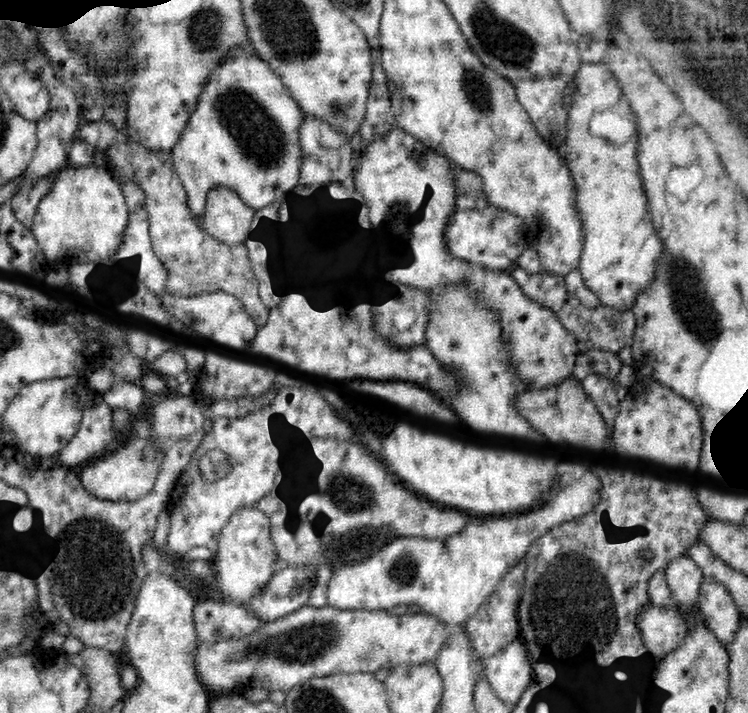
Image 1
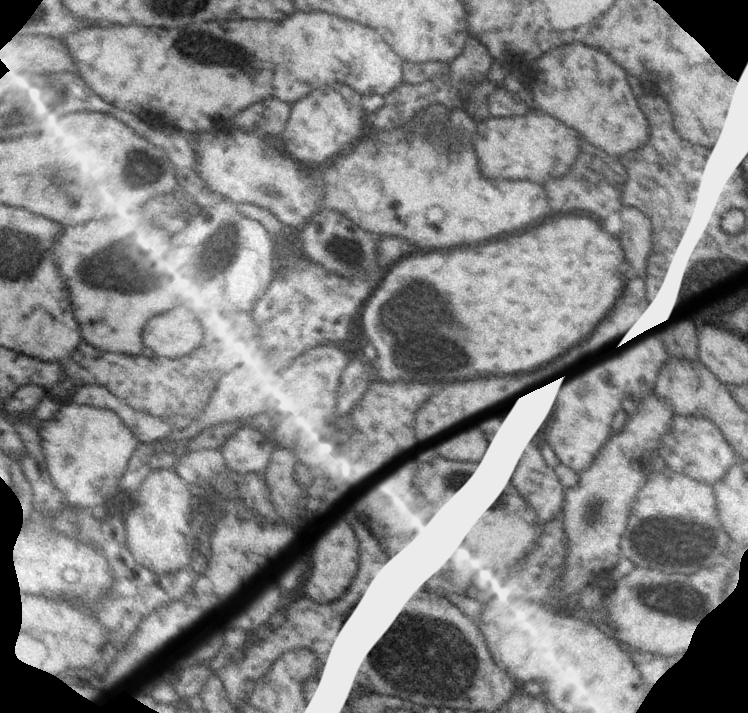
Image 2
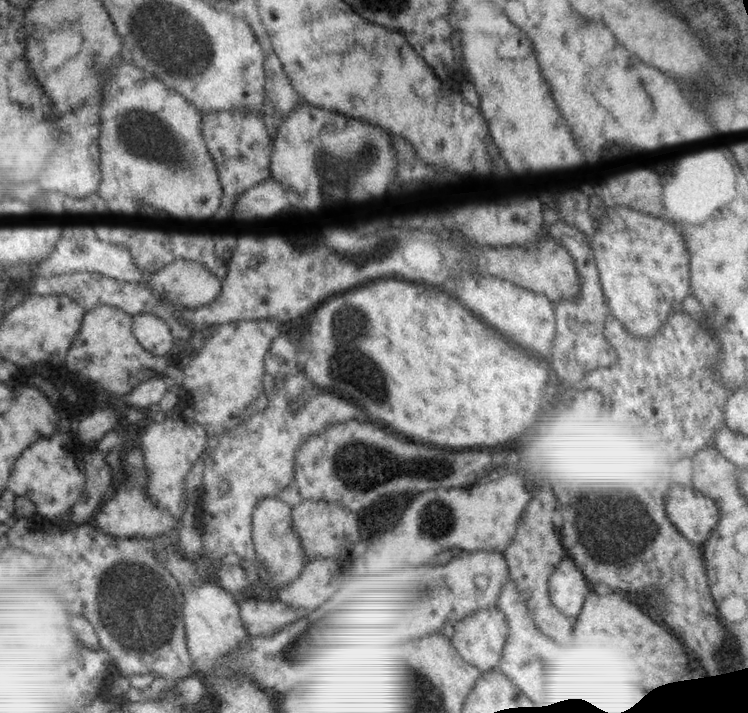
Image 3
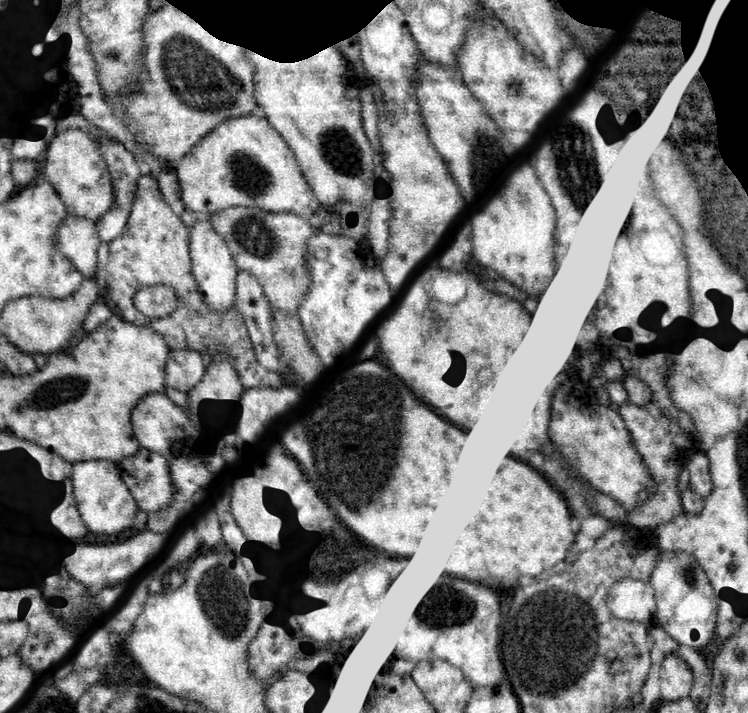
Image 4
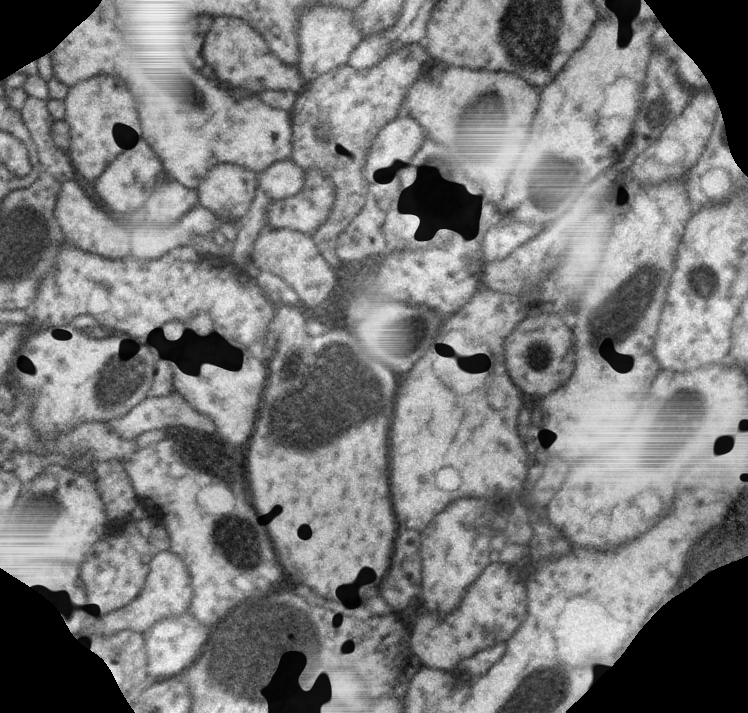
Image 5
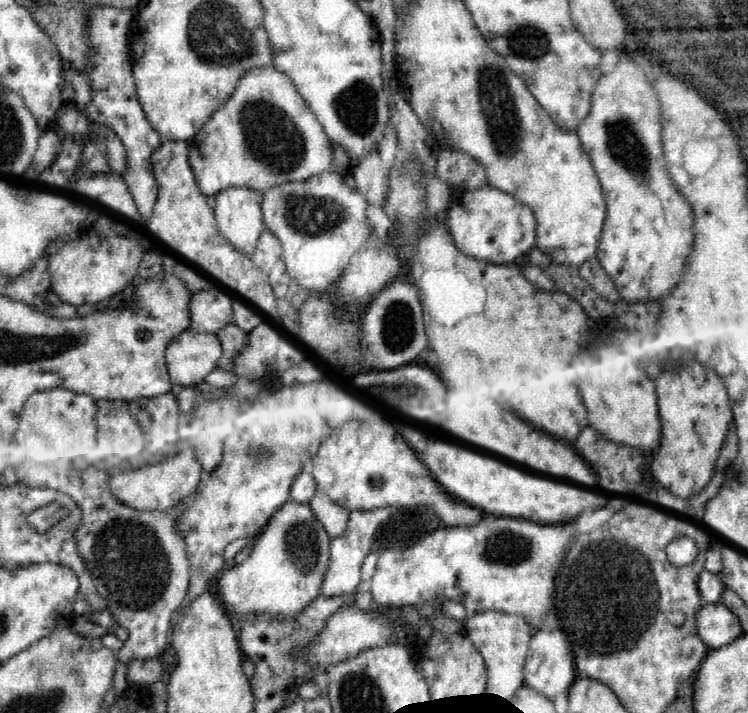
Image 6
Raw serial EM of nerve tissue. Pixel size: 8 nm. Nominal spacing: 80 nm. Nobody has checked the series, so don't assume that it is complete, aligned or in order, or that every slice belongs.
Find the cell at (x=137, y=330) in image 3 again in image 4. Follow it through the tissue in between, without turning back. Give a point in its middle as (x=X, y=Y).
(x=185, y=369)

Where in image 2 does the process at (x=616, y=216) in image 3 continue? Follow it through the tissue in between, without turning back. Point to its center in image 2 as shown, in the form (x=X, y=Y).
(x=581, y=86)

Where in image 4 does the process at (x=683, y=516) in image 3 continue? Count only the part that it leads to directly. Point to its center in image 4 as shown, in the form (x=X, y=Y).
(x=677, y=677)

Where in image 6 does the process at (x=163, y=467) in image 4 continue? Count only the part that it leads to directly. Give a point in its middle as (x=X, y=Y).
(x=161, y=418)

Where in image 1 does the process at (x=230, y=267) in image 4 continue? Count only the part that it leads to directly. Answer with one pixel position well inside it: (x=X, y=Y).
(x=229, y=218)

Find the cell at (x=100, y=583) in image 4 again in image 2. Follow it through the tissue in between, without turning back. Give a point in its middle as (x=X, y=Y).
(x=335, y=558)

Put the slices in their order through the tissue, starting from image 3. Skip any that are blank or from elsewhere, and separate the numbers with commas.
3, 1, 2, 6, 5, 4

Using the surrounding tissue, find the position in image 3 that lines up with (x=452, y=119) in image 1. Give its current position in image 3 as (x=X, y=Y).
(x=360, y=87)

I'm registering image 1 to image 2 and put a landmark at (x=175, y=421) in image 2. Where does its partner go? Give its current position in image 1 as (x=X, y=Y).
(x=161, y=281)

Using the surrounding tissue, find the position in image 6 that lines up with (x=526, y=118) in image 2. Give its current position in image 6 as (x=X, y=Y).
(x=634, y=377)

